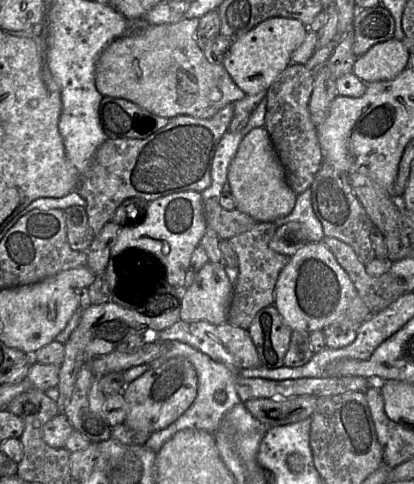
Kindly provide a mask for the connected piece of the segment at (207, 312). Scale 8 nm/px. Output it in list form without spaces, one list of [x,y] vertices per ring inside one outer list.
[[[208,261],[193,273],[191,284],[182,292],[179,318],[186,322],[227,322],[233,285],[224,266]]]

